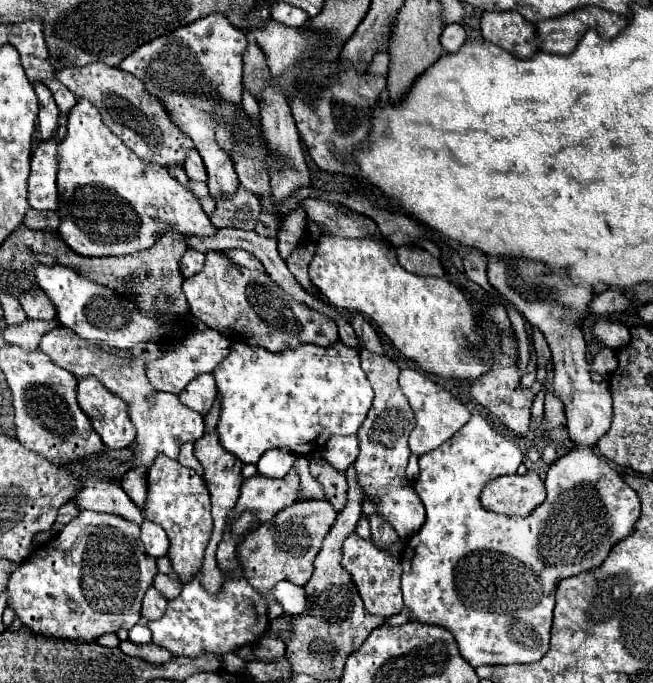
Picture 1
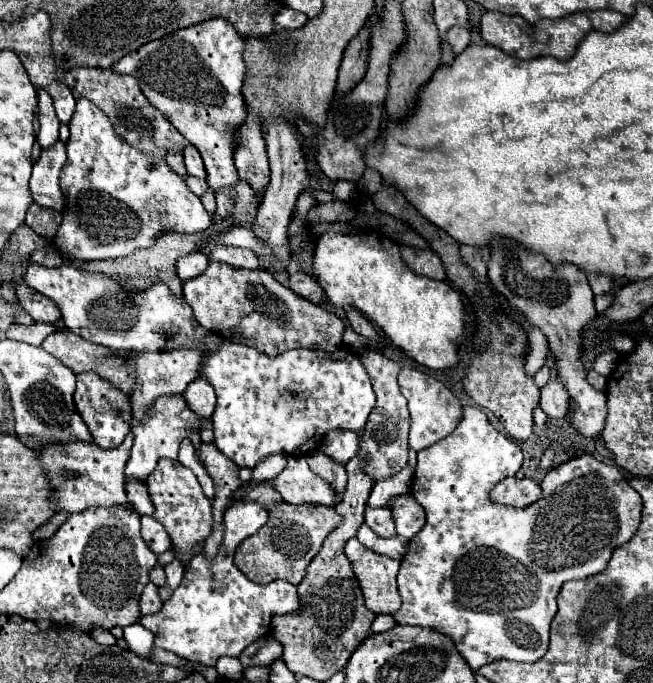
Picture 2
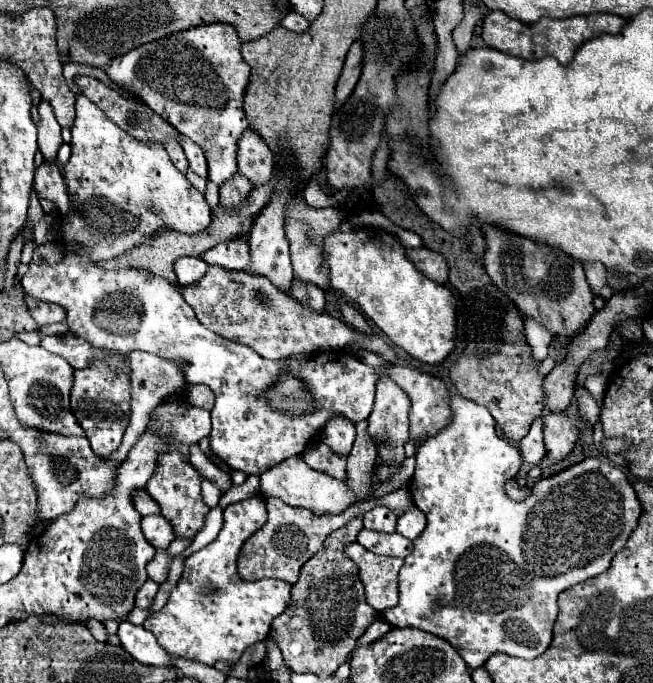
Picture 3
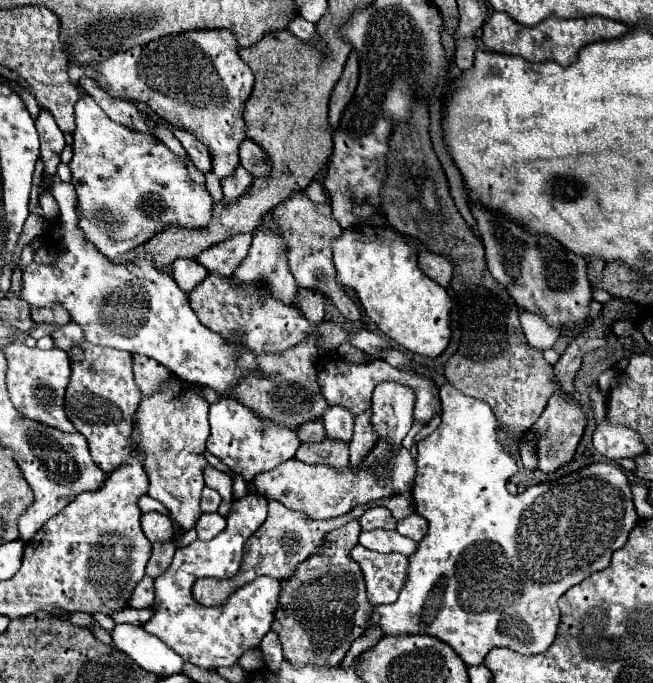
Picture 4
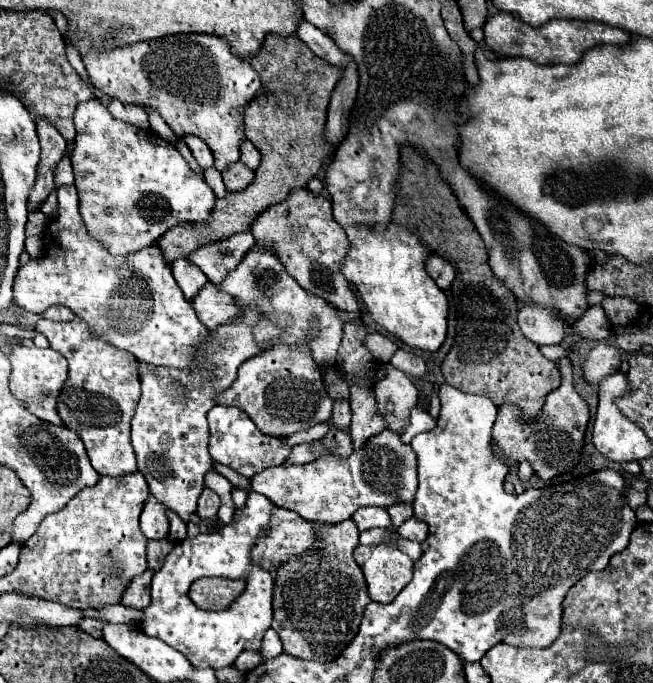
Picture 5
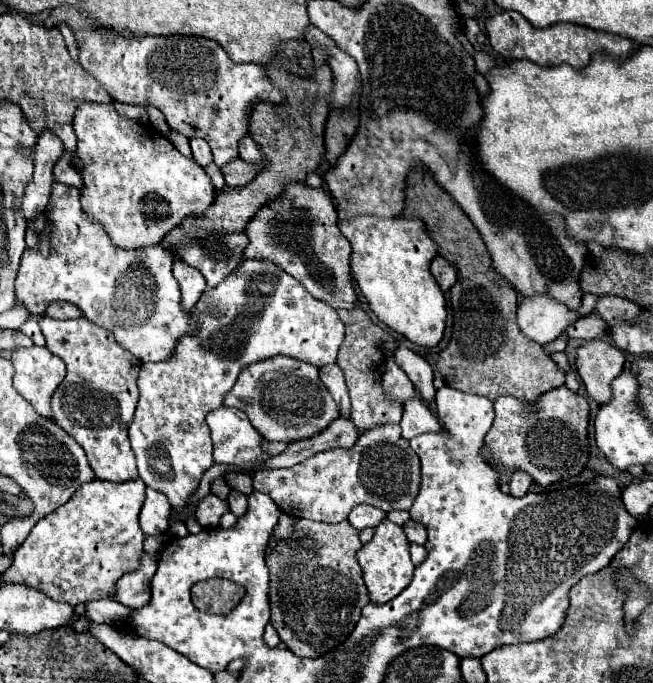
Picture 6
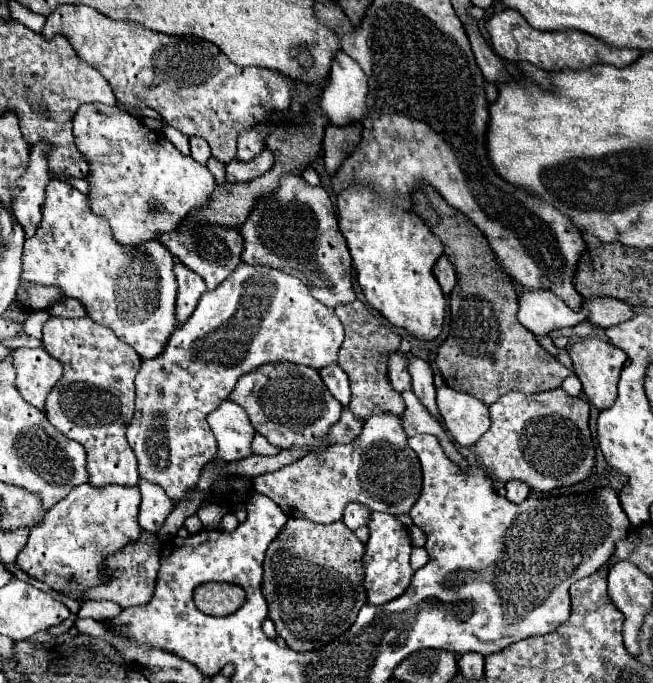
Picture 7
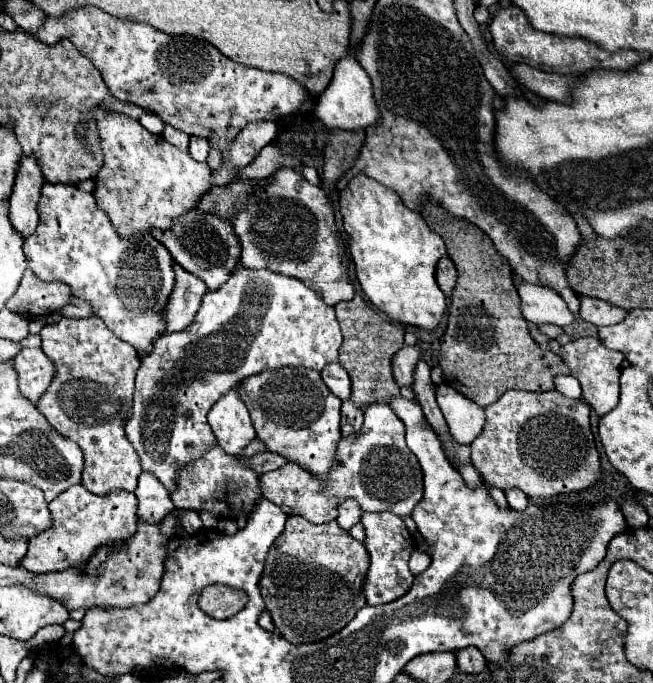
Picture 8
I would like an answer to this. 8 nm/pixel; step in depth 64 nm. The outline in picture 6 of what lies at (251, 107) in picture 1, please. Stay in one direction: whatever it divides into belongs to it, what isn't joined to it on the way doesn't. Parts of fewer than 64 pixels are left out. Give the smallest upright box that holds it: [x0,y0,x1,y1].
[240,134,264,162]

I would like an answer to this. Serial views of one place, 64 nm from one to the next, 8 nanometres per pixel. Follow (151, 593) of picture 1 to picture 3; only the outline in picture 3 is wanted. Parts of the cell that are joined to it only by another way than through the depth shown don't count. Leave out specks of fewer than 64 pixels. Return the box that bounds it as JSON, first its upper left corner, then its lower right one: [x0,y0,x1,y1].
[134,578,158,608]

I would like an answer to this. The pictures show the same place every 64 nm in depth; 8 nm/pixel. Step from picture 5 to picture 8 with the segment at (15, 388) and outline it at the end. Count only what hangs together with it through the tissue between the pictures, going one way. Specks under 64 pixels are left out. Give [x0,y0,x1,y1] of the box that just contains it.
[13,348,55,402]

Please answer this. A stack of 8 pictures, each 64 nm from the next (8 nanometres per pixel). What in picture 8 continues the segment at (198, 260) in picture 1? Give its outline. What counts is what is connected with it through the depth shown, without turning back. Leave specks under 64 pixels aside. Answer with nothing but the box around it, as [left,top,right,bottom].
[162,264,208,334]

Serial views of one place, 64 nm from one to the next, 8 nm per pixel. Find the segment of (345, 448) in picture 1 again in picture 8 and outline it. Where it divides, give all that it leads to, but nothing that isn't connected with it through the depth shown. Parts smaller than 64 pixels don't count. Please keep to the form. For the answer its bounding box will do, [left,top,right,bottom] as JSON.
[322,362,350,400]

